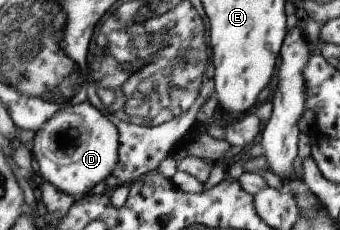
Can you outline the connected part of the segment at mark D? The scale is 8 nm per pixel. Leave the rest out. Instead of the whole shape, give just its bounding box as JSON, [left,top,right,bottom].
[29,100,119,201]

